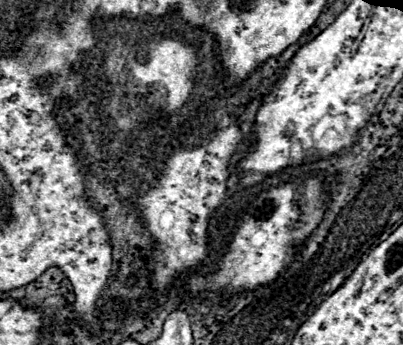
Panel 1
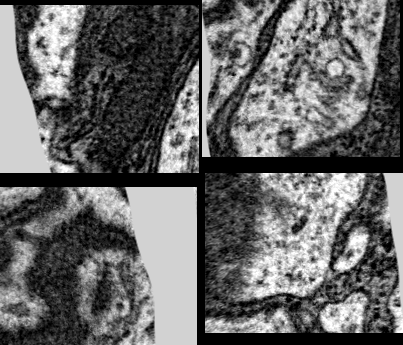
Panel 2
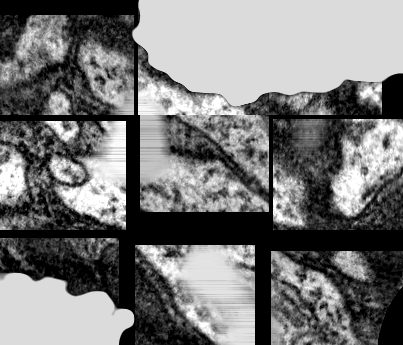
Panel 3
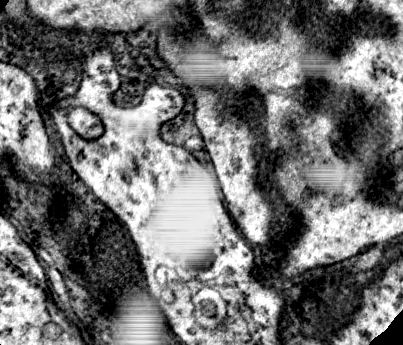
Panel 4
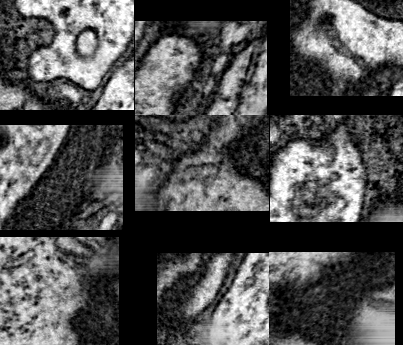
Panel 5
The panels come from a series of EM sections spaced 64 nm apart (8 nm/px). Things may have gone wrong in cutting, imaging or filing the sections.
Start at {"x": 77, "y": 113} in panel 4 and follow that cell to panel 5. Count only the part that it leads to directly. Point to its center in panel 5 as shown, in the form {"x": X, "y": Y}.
{"x": 86, "y": 45}

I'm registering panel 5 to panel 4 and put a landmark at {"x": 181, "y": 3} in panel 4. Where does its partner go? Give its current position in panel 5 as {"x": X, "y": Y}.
{"x": 200, "y": 164}

